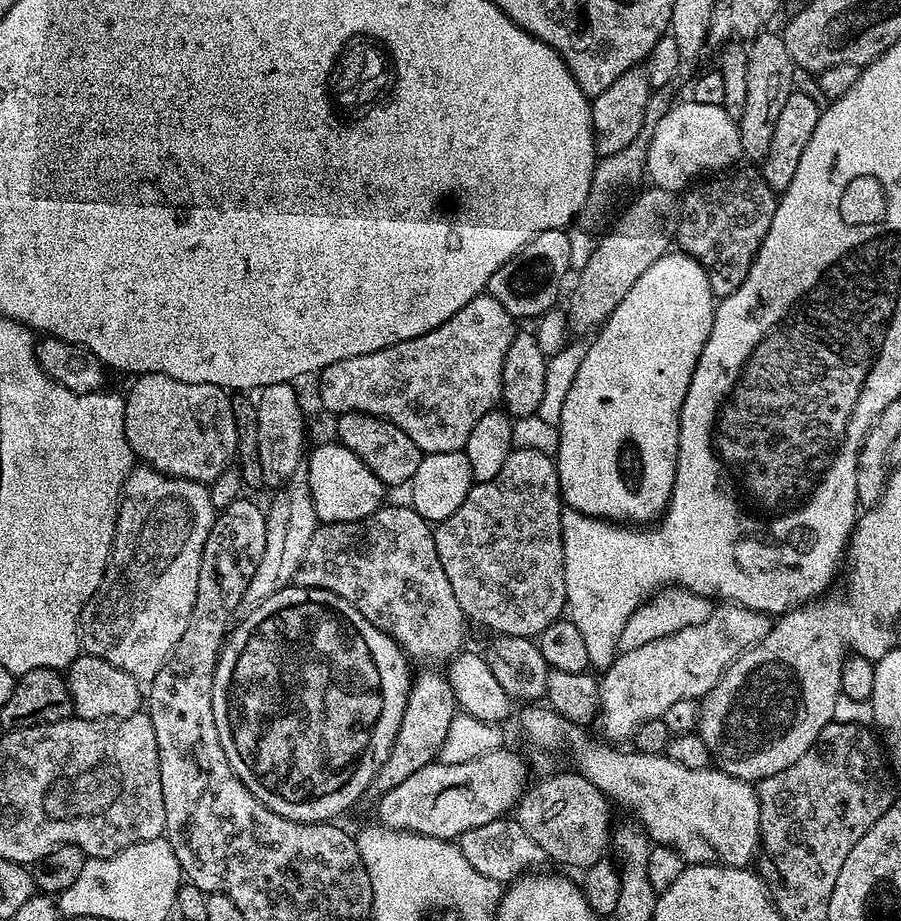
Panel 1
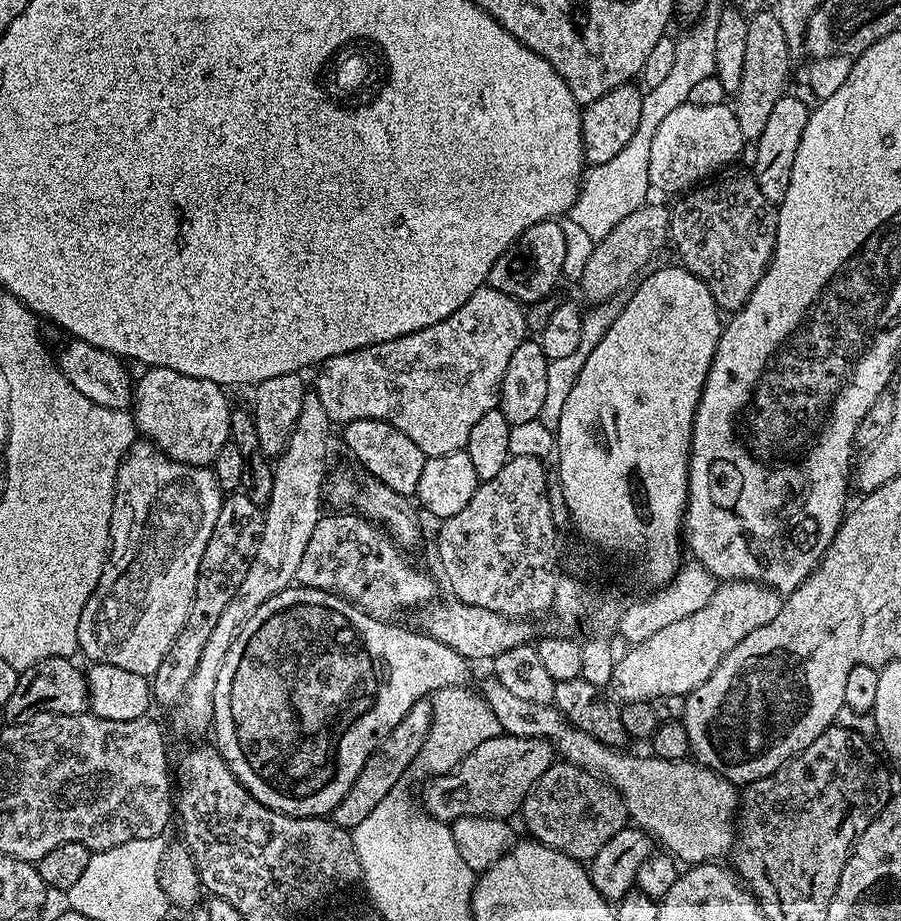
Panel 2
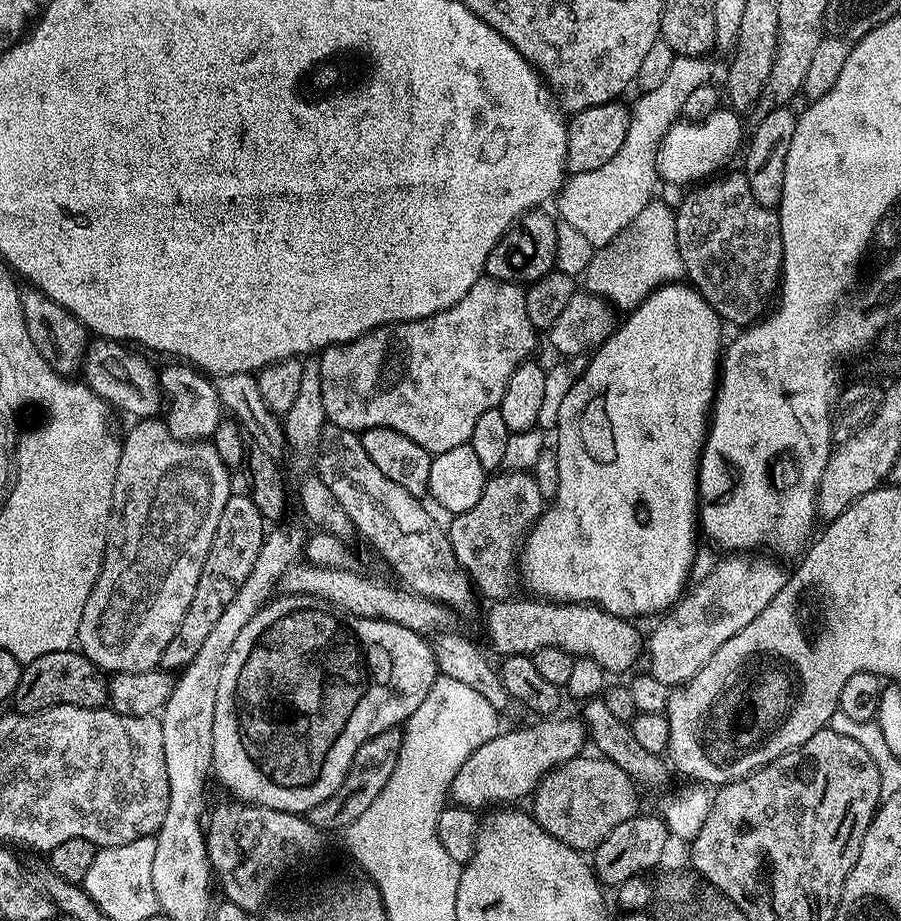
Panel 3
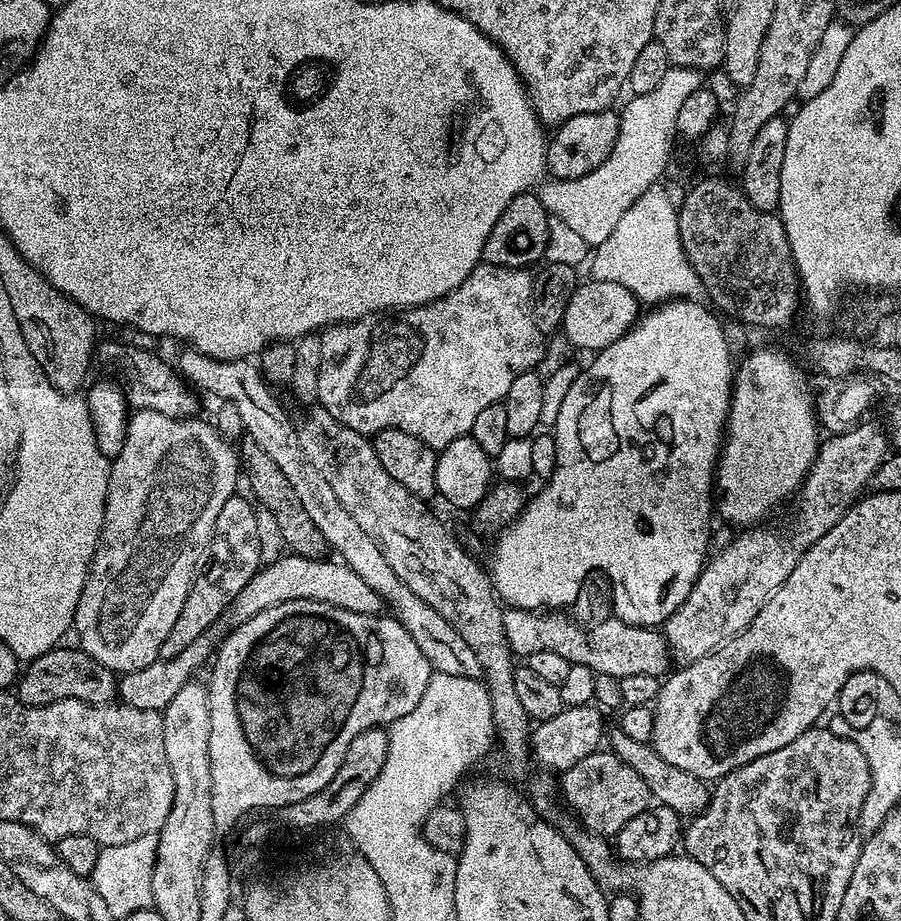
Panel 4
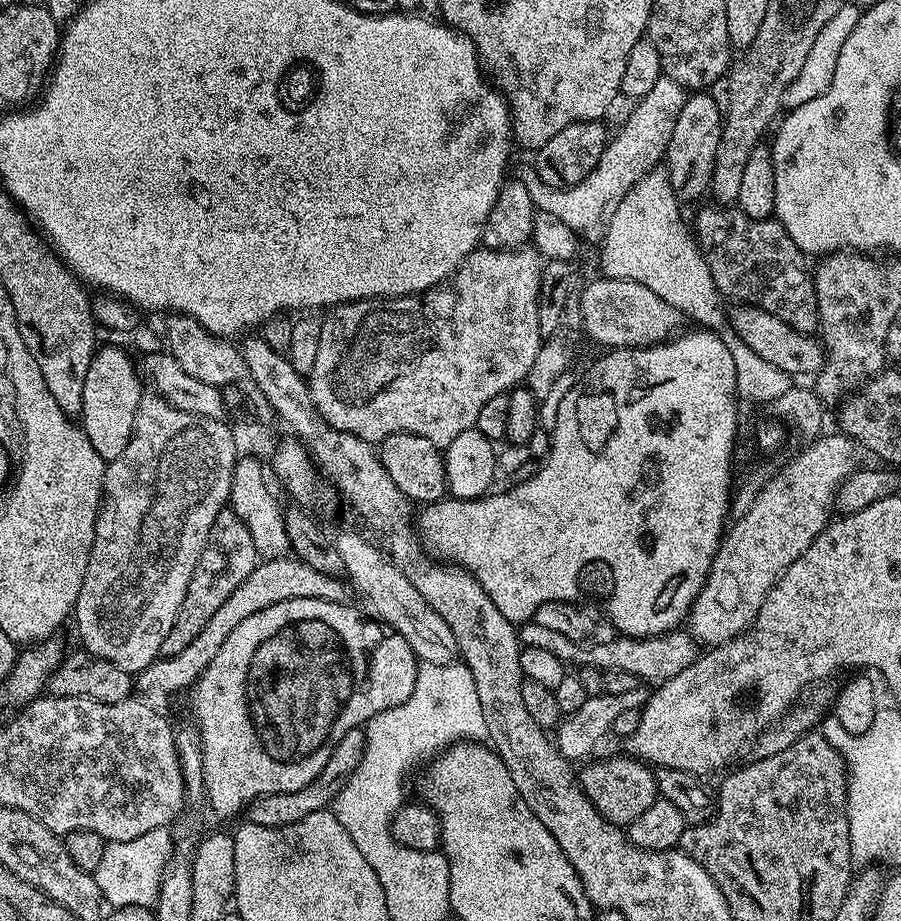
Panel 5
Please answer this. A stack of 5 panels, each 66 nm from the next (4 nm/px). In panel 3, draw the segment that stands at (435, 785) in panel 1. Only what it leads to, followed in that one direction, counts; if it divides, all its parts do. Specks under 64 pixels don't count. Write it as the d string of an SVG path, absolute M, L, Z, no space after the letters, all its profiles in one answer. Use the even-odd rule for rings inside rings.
M540 718L535 722L537 724L532 724L529 728L516 728L513 732L508 732L508 730L501 731L499 736L490 738L490 742L486 742L486 746L478 746L478 750L474 750L474 754L470 754L470 758L466 758L466 762L462 762L462 770L458 770L458 774L454 778L450 789L450 800L453 805L462 808L471 808L473 810L483 810L491 809L493 806L508 806L513 802L520 802L520 800L525 796L525 798L531 797L535 793L536 785L539 784L542 777L547 775L548 772L553 771L559 764L566 763L567 760L574 759L576 756L581 755L585 751L584 744L586 748L586 729L579 719L576 720L556 720L560 718Z

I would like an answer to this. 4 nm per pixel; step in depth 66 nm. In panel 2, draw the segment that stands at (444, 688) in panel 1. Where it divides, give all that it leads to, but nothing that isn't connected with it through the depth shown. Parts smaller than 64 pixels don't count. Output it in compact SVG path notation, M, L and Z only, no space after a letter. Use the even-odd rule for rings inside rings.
M427 699L420 700L380 743L380 747L373 752L366 766L362 766L362 774L358 774L354 786L350 786L346 798L342 798L342 802L338 802L336 809L330 813L330 818L337 826L349 830L358 826L358 822L362 822L362 818L366 818L366 814L370 814L370 810L374 810L374 806L378 806L378 802L382 802L382 798L390 794L390 790L398 787L403 781L400 779L403 778L404 771L416 764L416 755L422 750L422 742L428 737L431 725L431 703Z

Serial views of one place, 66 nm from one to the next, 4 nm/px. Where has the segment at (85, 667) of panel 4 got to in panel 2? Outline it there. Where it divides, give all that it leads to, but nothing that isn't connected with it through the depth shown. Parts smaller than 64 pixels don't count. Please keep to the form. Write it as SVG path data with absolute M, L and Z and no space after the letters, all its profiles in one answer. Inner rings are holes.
M59 656L58 658L42 658L42 662L34 662L34 666L23 669L18 678L18 686L14 686L14 694L2 706L5 721L8 724L21 724L38 712L53 712L78 716L89 711L88 678L85 669L76 665L75 659Z

